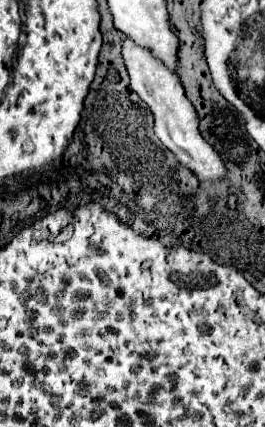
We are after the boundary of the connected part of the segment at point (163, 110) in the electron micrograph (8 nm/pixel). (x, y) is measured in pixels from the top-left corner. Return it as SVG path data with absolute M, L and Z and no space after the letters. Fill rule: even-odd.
M129 38L123 40L123 60L131 78L131 88L139 94L139 98L151 108L155 116L155 134L157 138L177 156L177 162L189 168L203 182L225 182L227 168L221 154L203 138L199 132L199 116L191 100L185 96L179 76L167 70L155 56L151 56L145 48L131 44Z

